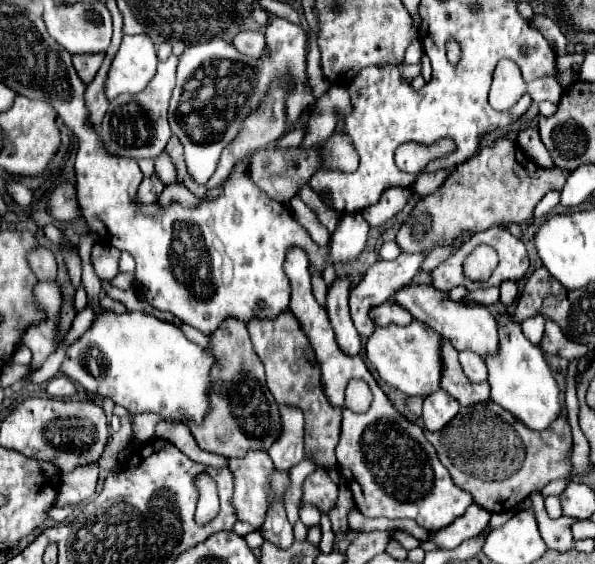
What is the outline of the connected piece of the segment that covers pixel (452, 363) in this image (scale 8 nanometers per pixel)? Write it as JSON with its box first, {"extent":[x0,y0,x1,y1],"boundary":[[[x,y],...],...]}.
{"extent":[441,342,489,406],"boundary":[[[441,342],[441,360],[443,360],[441,388],[449,392],[455,400],[459,400],[461,406],[489,400],[489,384],[487,382],[473,384],[467,380],[467,376],[459,366],[457,350],[449,342]]]}

